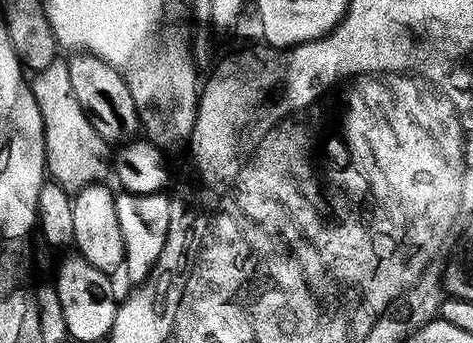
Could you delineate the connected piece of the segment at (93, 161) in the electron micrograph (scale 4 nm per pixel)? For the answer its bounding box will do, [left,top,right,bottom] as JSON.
[32,58,112,193]

